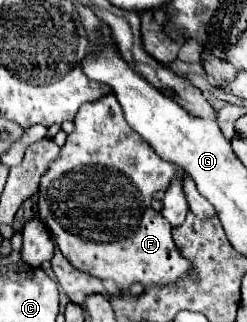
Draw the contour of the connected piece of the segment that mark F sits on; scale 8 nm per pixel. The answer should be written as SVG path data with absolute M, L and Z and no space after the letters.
M104 94L96 102L88 102L74 118L74 132L61 147L60 158L52 164L52 174L46 172L38 192L38 214L54 236L60 252L82 272L100 280L114 280L126 292L130 284L140 282L144 288L150 284L170 284L190 272L190 262L180 256L174 246L170 224L156 212L150 202L152 194L166 190L170 180L182 178L184 170L172 162L162 160L140 134L136 134L124 120L116 96Z

